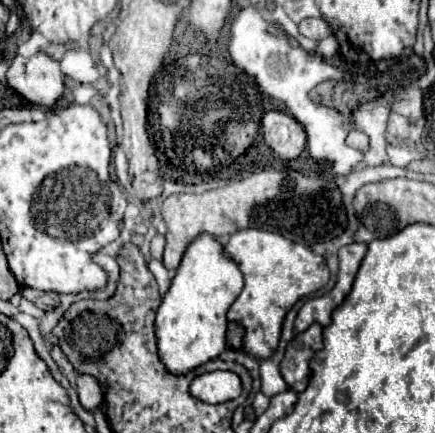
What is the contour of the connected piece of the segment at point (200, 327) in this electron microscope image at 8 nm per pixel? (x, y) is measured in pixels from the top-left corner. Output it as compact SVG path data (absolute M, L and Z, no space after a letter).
M203 232L183 254L171 288L163 296L156 311L155 334L161 362L173 374L187 374L189 370L217 358L225 348L227 310L243 288L243 274L239 266L227 256L223 242Z

